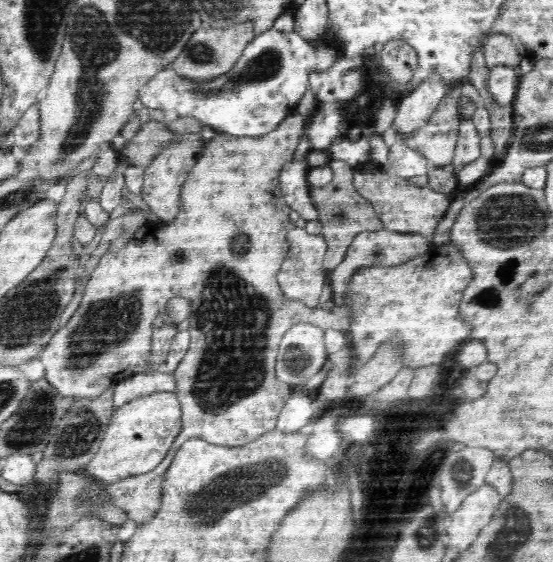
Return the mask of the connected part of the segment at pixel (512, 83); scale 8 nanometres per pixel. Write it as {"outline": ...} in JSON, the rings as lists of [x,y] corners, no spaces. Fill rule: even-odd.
{"outline":[[[496,65],[490,68],[486,86],[495,102],[506,107],[506,105],[512,105],[519,81],[520,77],[514,72],[514,67]]]}

